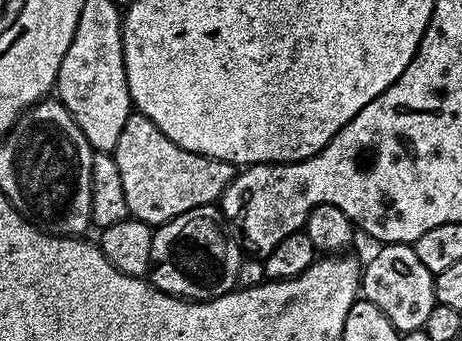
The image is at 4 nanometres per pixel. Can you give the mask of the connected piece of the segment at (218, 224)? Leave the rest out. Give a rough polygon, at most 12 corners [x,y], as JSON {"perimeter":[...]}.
{"perimeter":[[216,204],[155,227],[152,285],[208,302],[237,289],[241,243]]}

